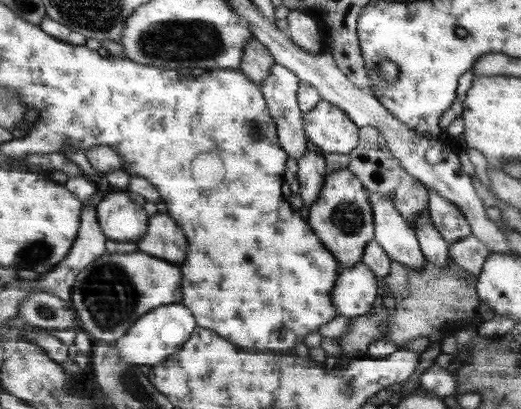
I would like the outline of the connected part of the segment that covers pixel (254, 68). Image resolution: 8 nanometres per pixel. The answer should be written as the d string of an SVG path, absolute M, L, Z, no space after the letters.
M248 39L244 55L240 62L240 70L249 76L261 88L261 80L268 76L269 68L274 64L273 56L268 49L256 39Z

